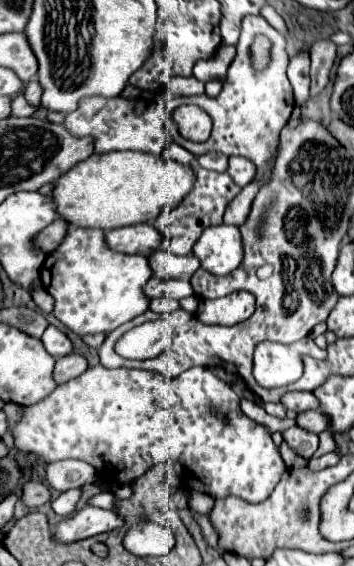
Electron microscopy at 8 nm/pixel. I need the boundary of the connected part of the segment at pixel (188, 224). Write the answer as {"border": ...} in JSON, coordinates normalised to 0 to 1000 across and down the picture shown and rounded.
{"border":[[[554,286],[537,290],[542,300],[548,300],[548,332],[520,346],[520,353],[475,371],[463,367],[458,378],[429,392],[435,403],[458,413],[458,431],[452,431],[452,442],[469,442],[469,445],[486,445],[486,449],[503,449],[503,452],[520,452],[520,449],[537,449],[542,435],[548,435],[548,424],[565,420],[565,410],[599,396],[627,396],[627,378],[644,364],[644,357],[678,339],[678,329],[661,325],[661,318],[644,311],[644,307],[621,307],[621,304],[588,304],[576,297],[565,297]]]}

